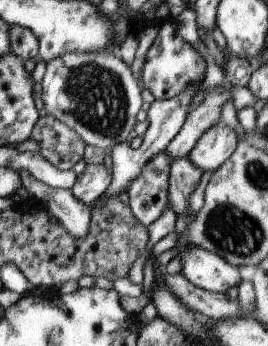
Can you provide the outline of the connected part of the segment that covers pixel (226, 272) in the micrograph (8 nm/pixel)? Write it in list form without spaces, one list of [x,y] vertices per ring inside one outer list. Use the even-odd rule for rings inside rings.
[[[193,245],[180,249],[182,255],[182,267],[180,268],[180,272],[187,277],[187,280],[189,280],[191,284],[215,294],[227,294],[231,288],[239,288],[239,284],[243,282],[239,274],[238,266],[233,266],[233,264],[227,262],[218,254],[209,252],[209,250],[205,250],[200,246]]]

